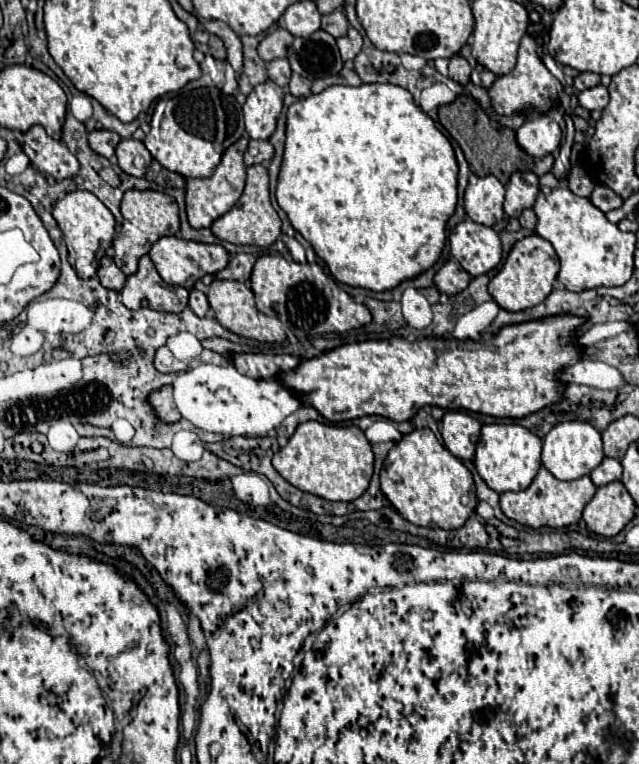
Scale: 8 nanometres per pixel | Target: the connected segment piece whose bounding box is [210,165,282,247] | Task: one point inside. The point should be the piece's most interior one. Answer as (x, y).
(252, 221)

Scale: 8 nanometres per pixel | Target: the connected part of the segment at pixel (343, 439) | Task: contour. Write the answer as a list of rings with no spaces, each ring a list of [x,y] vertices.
[[[306,421],[296,427],[288,445],[282,447],[274,459],[274,469],[294,487],[304,493],[318,495],[328,501],[354,501],[370,485],[372,477],[372,447],[366,441],[362,429],[354,425],[326,425],[318,421]]]

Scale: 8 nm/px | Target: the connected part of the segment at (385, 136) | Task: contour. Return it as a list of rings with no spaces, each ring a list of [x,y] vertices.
[[[362,83],[358,87],[348,85],[332,85],[318,95],[308,95],[290,105],[286,113],[286,143],[284,143],[284,159],[280,165],[280,177],[276,187],[276,201],[288,215],[292,227],[314,247],[316,255],[328,265],[332,277],[340,283],[352,287],[364,287],[370,291],[388,291],[398,283],[420,275],[430,269],[442,253],[446,241],[446,221],[454,213],[458,201],[458,163],[446,135],[436,127],[436,123],[416,107],[414,97],[408,89],[390,85],[390,83]]]

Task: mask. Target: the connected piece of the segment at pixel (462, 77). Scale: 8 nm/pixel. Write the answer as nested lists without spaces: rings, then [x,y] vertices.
[[[454,55],[452,59],[450,59],[450,79],[454,79],[454,81],[458,81],[460,85],[466,85],[468,81],[470,81],[470,65],[468,65],[468,61],[464,59],[464,57],[460,57],[460,55]]]

